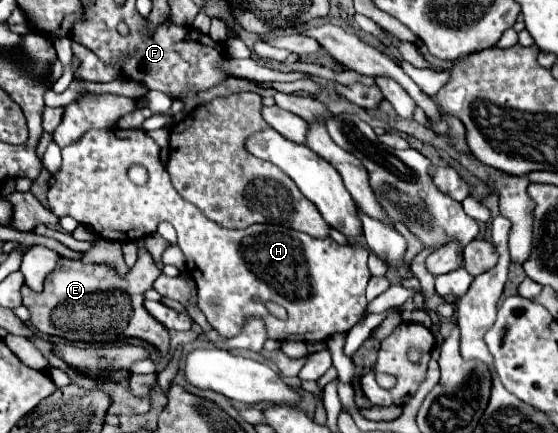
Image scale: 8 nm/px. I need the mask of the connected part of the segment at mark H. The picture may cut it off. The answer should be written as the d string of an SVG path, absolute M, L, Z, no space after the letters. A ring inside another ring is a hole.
M142 129L122 131L88 131L80 141L62 149L62 169L56 173L56 183L48 191L48 205L56 217L72 217L80 225L92 227L100 237L110 241L140 239L152 235L160 221L174 225L178 233L178 247L186 257L188 273L198 285L198 307L206 315L208 323L224 337L236 337L246 319L260 317L264 321L270 339L288 341L296 337L312 335L312 341L326 341L332 333L346 333L356 325L366 307L366 283L370 271L366 265L368 251L352 245L338 245L334 239L314 239L306 233L286 229L282 225L250 225L246 229L224 229L210 219L206 219L192 203L180 199L168 171L158 163L160 145L148 137ZM132 163L140 163L148 169L150 179L144 187L134 185L126 171ZM264 301L274 301L288 311L288 319L280 321L270 315Z

